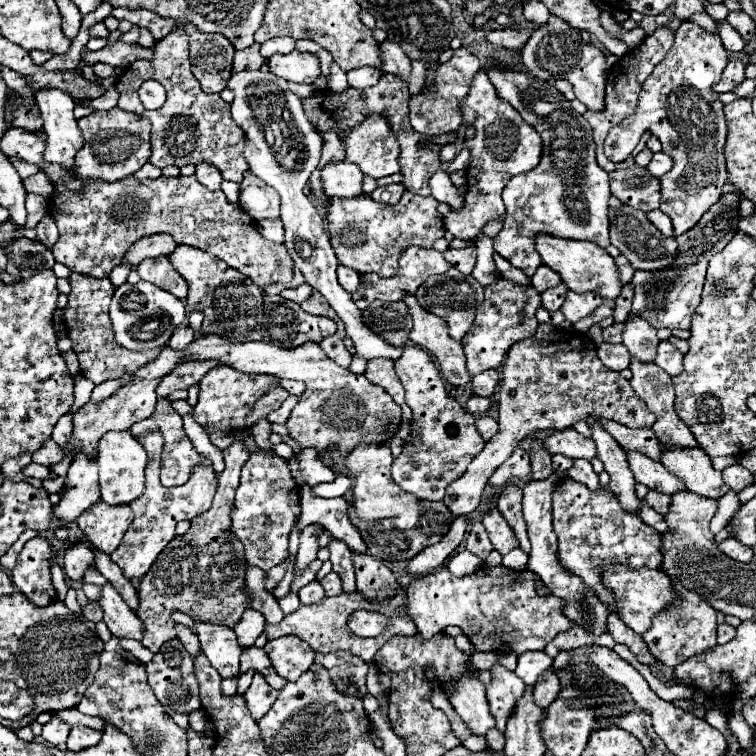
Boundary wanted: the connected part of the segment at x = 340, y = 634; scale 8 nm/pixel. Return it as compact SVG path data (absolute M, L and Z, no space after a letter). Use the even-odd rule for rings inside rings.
M398 588L396 594L392 598L386 598L382 602L372 602L372 600L364 600L364 596L360 596L360 592L342 592L340 596L334 596L334 598L324 598L320 600L320 604L310 604L310 606L300 606L296 612L292 612L290 616L284 616L284 620L280 624L268 624L266 626L266 632L268 632L268 638L280 638L280 636L288 636L288 634L294 634L302 640L306 640L316 652L322 652L322 654L328 654L328 652L338 652L338 650L346 650L358 658L364 658L364 662L372 662L374 660L374 654L378 652L378 648L382 644L386 644L392 636L396 634L404 634L404 636L414 636L416 634L416 628L412 624L412 620L408 616L398 616L400 612L400 604L404 602L404 590ZM360 608L366 608L368 611L386 612L390 614L390 626L374 636L374 638L360 638L356 634L350 632L350 628L346 626L348 622L348 616L354 612L354 610L360 610Z

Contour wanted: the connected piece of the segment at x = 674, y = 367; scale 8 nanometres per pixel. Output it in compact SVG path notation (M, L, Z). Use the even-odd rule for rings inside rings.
M660 342L658 346L658 354L654 360L664 372L668 372L670 376L676 376L682 372L682 352L678 352L670 342Z

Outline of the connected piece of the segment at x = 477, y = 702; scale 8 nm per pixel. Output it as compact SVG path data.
M476 678L460 680L456 688L448 688L448 696L452 708L470 728L470 732L476 736L486 736L486 732L494 726L486 700L486 686Z

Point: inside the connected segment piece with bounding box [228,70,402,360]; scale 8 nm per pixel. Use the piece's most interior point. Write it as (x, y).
(262, 100)

